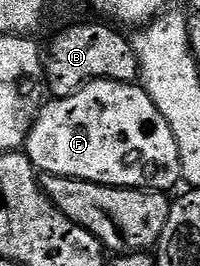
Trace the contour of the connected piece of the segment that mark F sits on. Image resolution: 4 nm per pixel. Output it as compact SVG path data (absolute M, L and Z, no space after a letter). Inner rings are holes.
M98 78L95 82L86 82L76 92L72 92L72 96L64 96L63 98L50 98L46 103L39 105L38 115L30 129L30 135L26 138L24 153L30 159L34 169L42 174L55 174L56 176L64 176L65 178L75 178L76 180L84 180L85 182L95 182L96 184L104 184L105 186L123 186L129 190L156 190L159 192L170 192L174 185L182 182L182 169L180 168L180 152L176 148L176 136L172 136L172 128L168 128L168 120L164 120L164 116L160 116L160 112L156 108L156 104L152 104L152 100L142 89L141 85L133 82L113 82L112 80L104 80Z

